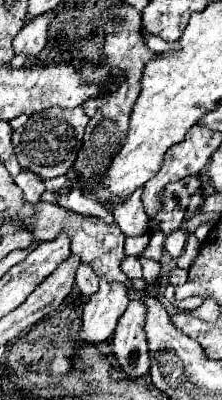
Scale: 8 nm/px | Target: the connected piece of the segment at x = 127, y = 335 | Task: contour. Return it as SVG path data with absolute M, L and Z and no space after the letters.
M130 300L128 310L122 314L112 336L112 354L130 378L144 376L150 368L144 322L146 304L142 300Z

